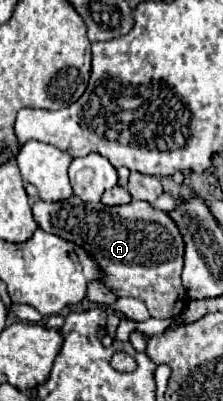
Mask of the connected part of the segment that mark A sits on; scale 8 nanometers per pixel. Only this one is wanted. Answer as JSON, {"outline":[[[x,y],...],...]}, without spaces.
{"outline":[[[72,196],[68,200],[60,202],[36,202],[32,206],[34,220],[38,226],[46,232],[58,234],[82,248],[86,248],[104,268],[106,280],[102,280],[116,296],[136,296],[142,298],[148,306],[148,312],[152,318],[172,318],[178,316],[186,306],[186,290],[180,282],[182,262],[184,262],[184,240],[180,236],[180,230],[176,228],[176,222],[170,218],[168,212],[152,208],[144,200],[132,200],[124,206],[104,206],[104,204],[92,204],[82,202],[78,196]]]}

